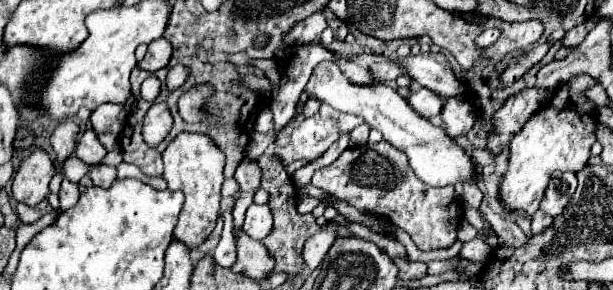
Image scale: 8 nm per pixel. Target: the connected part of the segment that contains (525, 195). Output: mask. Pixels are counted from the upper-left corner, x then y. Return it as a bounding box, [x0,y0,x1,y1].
[501,74,597,214]

